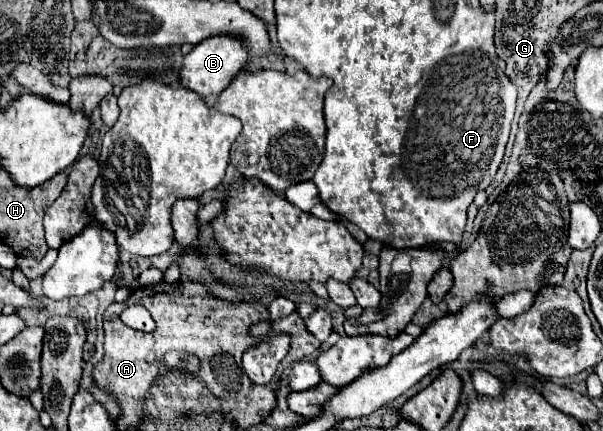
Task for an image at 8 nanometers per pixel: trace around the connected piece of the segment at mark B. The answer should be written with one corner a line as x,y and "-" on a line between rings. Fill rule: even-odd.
214,35
208,37
204,43
198,43
182,61
180,77
182,85
196,91
200,97
206,95
218,95
232,83
232,79
246,67
248,63
248,45
242,43
236,35

